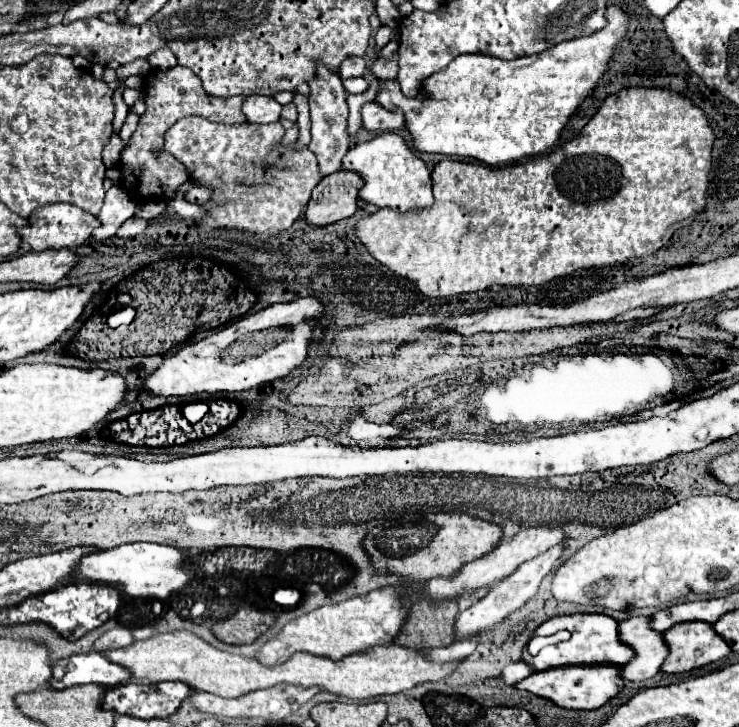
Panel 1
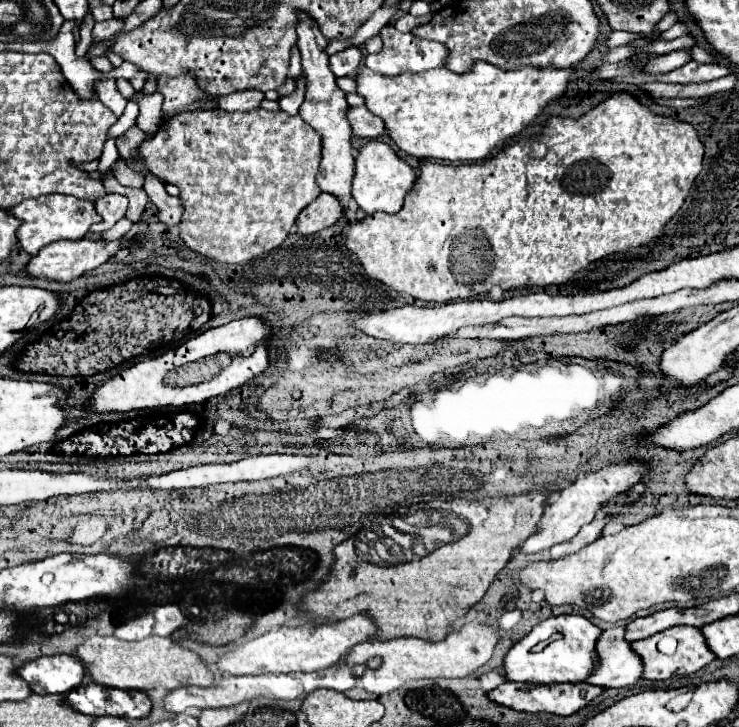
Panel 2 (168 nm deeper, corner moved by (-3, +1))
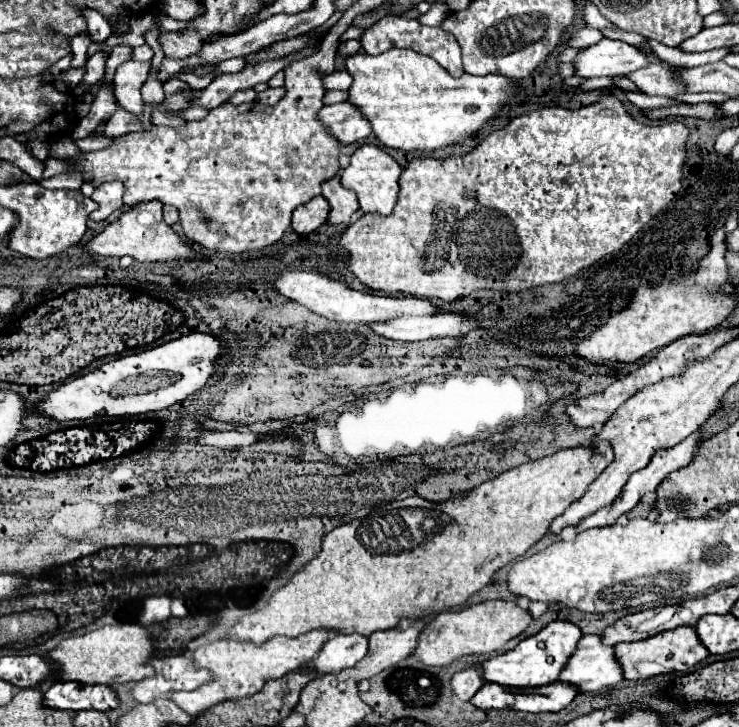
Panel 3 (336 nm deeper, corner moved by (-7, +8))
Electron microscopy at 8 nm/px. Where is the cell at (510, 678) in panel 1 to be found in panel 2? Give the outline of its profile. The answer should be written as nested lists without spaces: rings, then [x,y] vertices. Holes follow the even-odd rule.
[[[493,670],[493,672],[485,672],[485,674],[481,674],[479,680],[481,680],[481,688],[489,692],[489,690],[497,688],[499,684],[503,684],[503,682],[507,680],[507,676],[503,674],[503,670]]]

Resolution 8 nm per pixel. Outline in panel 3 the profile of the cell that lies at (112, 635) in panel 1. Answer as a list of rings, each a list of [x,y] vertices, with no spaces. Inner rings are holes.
[[[155,595],[155,597],[145,599],[139,623],[149,625],[149,623],[165,621],[165,619],[169,619],[169,615],[171,615],[171,597],[169,595]]]

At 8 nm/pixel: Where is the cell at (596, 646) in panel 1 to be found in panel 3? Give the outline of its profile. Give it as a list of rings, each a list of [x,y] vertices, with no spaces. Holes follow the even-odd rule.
[[[553,621],[537,635],[523,639],[515,649],[497,655],[493,659],[485,659],[477,667],[481,669],[481,677],[487,683],[499,683],[507,687],[541,687],[557,679],[561,667],[565,667],[565,659],[573,655],[573,647],[577,647],[577,639],[581,639],[579,627],[575,627],[569,621]]]

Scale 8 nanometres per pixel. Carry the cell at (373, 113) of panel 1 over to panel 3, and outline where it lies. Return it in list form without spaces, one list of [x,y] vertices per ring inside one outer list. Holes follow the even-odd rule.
[[[349,103],[323,105],[317,113],[317,119],[325,125],[329,135],[345,145],[357,143],[371,135],[369,123],[365,123],[365,119],[361,119],[361,113],[355,107],[349,107]]]

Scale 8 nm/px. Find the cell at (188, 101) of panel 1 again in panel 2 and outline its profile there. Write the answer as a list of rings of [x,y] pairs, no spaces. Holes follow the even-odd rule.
[[[183,72],[181,76],[175,76],[175,78],[159,76],[157,78],[157,92],[161,92],[165,96],[163,110],[169,116],[173,116],[179,108],[209,100],[209,96],[197,86],[191,72]]]

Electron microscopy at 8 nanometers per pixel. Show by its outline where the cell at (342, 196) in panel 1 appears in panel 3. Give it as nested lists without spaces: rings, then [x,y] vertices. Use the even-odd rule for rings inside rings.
[[[317,195],[293,211],[291,227],[295,233],[305,235],[321,227],[327,221],[327,215],[329,215],[329,203],[325,203],[325,197]]]

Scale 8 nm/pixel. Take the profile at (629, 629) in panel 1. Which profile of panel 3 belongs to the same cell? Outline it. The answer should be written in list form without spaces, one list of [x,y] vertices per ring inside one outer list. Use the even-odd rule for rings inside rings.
[[[583,635],[557,681],[575,685],[579,693],[597,693],[615,687],[623,677],[613,659],[613,647],[605,647],[597,635]]]

